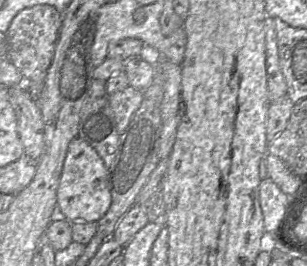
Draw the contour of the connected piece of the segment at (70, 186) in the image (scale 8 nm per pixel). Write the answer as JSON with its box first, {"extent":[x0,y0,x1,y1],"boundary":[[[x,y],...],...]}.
{"extent":[57,136,112,222],"boundary":[[[78,136],[69,143],[57,189],[57,206],[66,220],[98,222],[106,214],[112,201],[108,173],[103,159],[85,140]]]}

